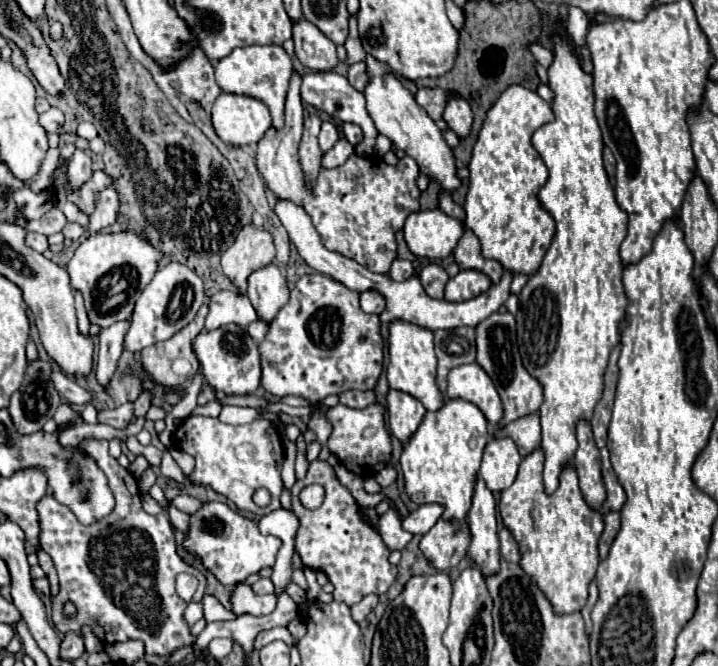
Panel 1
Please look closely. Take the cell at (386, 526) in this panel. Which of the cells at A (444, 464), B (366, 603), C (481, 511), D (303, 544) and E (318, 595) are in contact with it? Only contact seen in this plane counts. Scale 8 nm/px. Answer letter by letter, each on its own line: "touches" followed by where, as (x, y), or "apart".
A: apart
B: apart
C: apart
D: touches (383, 539)
E: apart

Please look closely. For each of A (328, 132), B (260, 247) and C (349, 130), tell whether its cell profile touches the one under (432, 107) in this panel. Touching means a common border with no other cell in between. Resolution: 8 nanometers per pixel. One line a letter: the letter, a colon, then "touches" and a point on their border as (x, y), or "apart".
A: apart
B: apart
C: apart

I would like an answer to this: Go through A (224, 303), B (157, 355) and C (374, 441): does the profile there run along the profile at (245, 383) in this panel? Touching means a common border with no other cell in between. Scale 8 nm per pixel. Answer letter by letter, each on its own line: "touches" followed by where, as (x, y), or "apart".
A: touches (225, 324)
B: touches (193, 350)
C: apart

